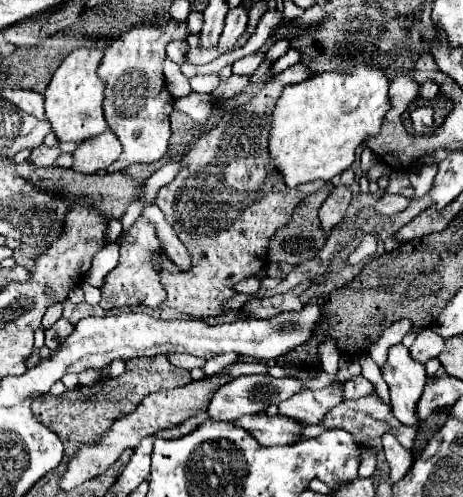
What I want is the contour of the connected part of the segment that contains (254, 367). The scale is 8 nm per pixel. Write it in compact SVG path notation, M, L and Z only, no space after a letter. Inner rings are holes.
M239 362L231 364L219 372L218 375L228 374L232 378L236 378L241 375L252 375L252 374L267 374L268 367L263 363L244 363Z

